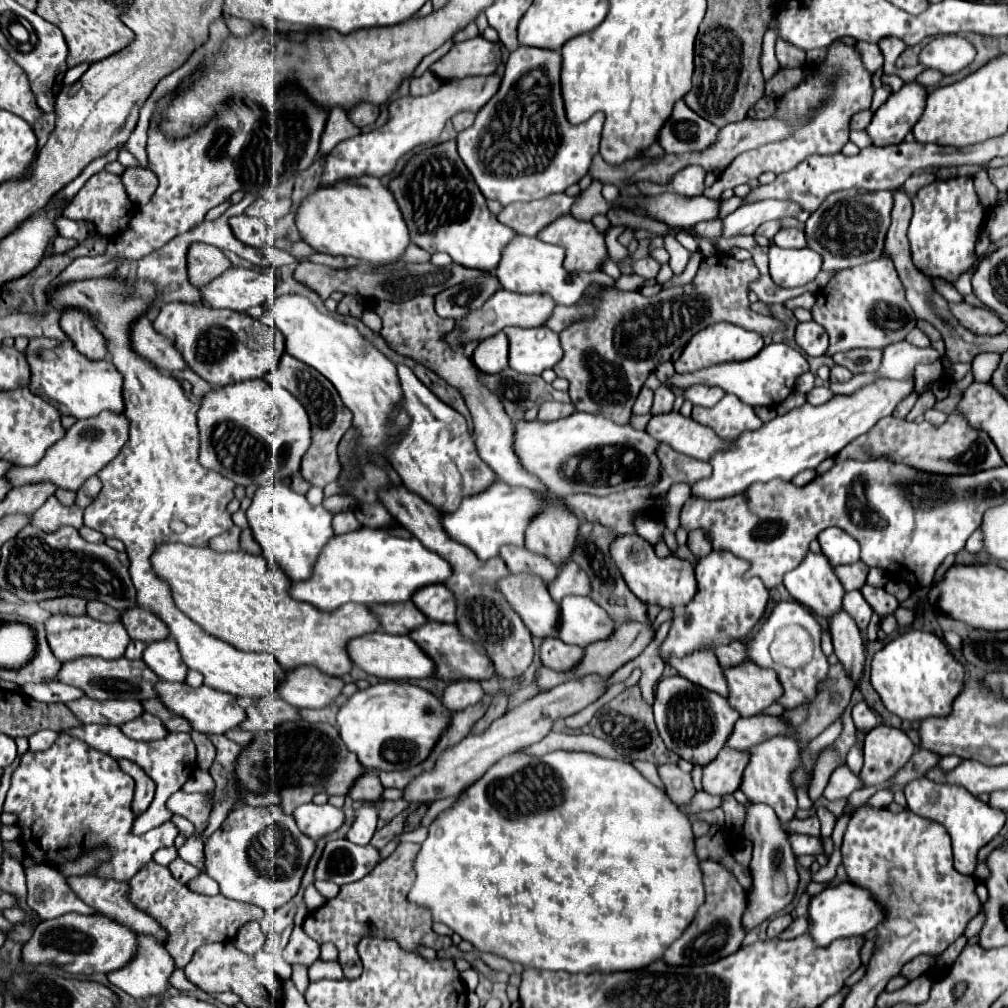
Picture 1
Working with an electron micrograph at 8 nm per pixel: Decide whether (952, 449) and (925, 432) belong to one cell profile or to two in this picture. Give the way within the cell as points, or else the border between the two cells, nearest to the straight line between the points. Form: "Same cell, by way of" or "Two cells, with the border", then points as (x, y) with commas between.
Same cell, by way of (935, 444)

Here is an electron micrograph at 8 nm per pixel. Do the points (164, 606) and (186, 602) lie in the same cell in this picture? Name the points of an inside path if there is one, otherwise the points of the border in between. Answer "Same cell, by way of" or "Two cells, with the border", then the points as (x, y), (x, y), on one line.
Two cells, with the border (154, 568), (154, 571), (160, 577), (169, 581), (176, 607), (184, 615), (187, 615), (192, 621), (200, 625), (206, 633), (210, 634)

